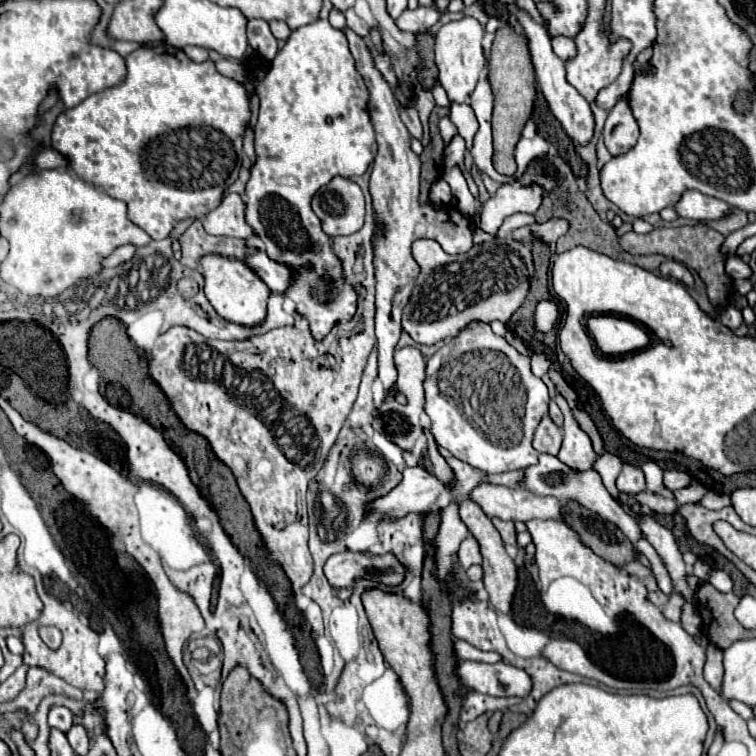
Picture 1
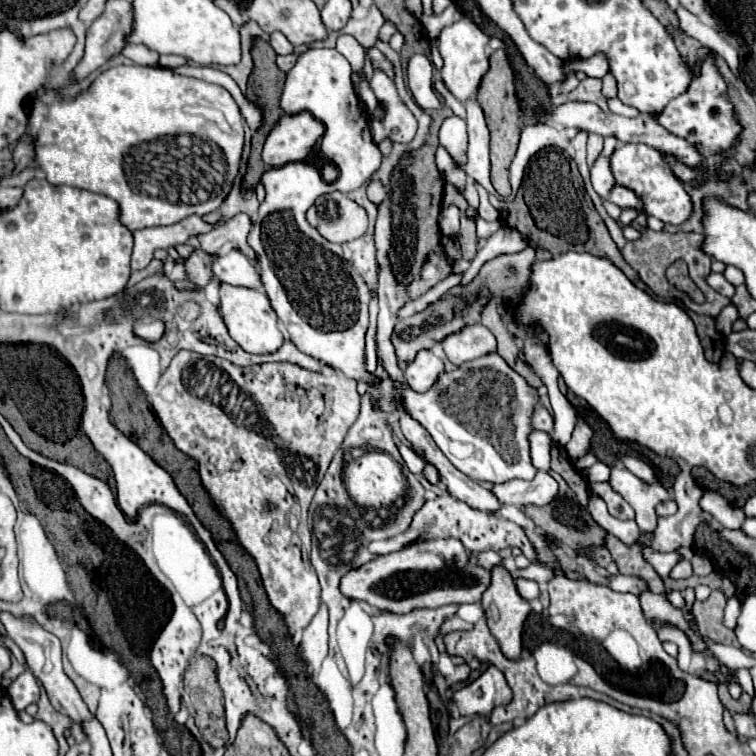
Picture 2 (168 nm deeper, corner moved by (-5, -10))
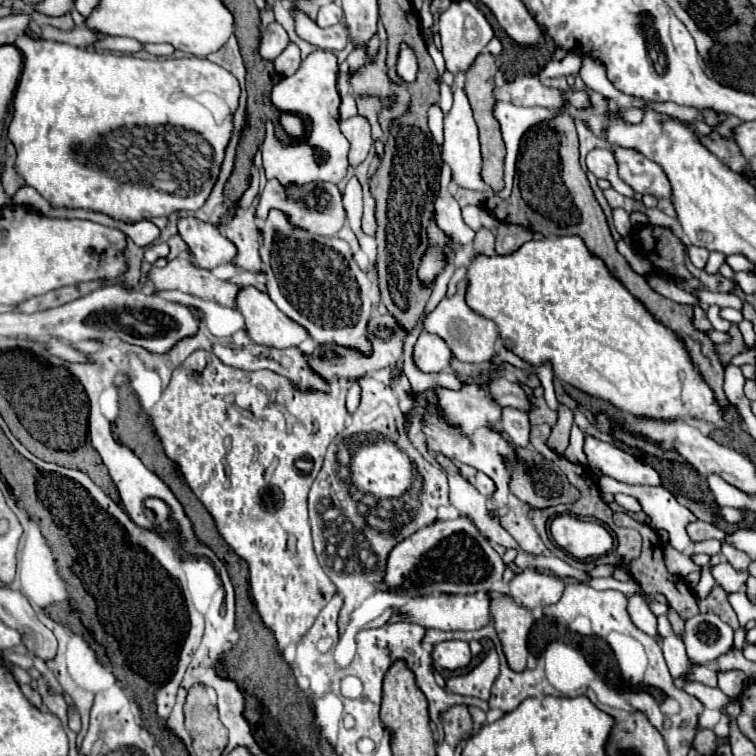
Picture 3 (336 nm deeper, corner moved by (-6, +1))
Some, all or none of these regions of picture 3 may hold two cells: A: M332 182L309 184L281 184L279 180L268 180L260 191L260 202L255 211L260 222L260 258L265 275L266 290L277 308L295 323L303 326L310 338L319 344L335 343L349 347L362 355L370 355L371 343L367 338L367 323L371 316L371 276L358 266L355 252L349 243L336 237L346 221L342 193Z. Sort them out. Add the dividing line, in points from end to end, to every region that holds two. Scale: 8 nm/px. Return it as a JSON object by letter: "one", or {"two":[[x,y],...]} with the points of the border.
{"A":{"two":[[260,222],[273,208],[278,209],[300,229],[319,235],[335,236]]}}

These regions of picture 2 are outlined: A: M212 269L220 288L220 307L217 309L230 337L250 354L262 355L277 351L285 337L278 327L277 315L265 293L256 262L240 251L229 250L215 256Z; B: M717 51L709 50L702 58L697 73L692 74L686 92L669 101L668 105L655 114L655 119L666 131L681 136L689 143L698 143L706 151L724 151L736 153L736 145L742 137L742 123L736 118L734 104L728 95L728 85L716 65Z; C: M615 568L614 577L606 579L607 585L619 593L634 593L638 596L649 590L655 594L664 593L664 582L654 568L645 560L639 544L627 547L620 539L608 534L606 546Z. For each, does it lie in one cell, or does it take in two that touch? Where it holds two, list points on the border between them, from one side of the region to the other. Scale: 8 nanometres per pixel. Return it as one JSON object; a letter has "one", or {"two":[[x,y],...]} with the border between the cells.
{"A":{"two":[[218,283],[223,281],[263,290]]},"B":"one","C":{"two":[[615,573],[620,572],[622,574],[639,576],[645,582],[648,589]]}}

